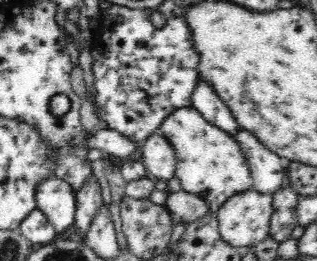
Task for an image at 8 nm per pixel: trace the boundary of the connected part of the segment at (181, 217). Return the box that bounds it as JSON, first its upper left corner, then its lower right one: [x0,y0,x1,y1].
[165,190,207,227]

